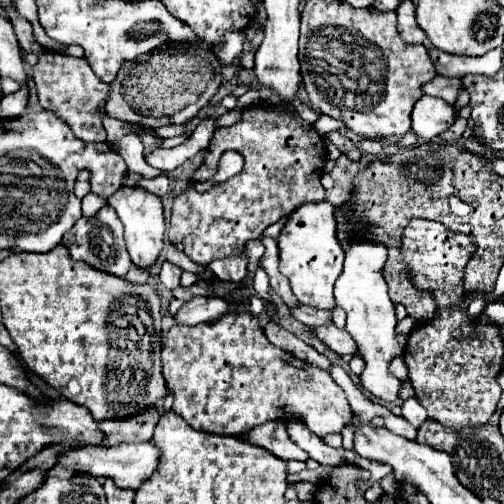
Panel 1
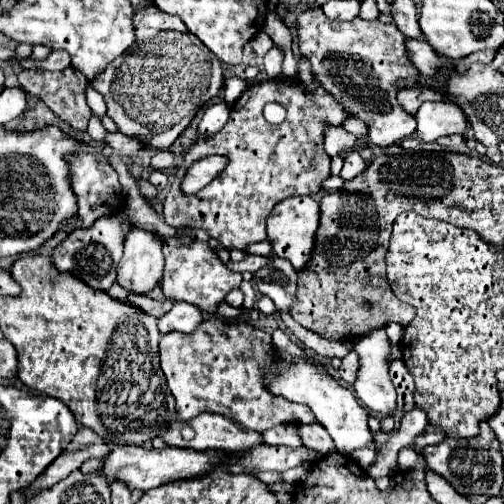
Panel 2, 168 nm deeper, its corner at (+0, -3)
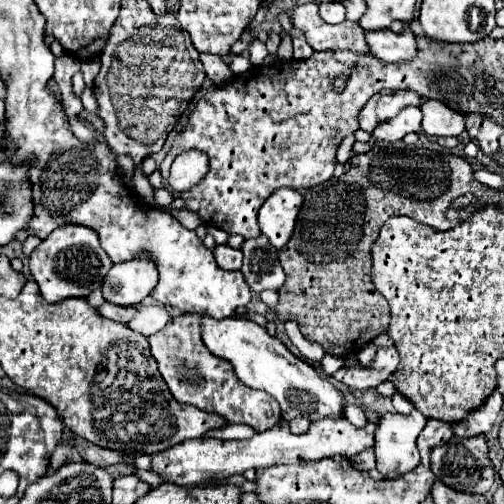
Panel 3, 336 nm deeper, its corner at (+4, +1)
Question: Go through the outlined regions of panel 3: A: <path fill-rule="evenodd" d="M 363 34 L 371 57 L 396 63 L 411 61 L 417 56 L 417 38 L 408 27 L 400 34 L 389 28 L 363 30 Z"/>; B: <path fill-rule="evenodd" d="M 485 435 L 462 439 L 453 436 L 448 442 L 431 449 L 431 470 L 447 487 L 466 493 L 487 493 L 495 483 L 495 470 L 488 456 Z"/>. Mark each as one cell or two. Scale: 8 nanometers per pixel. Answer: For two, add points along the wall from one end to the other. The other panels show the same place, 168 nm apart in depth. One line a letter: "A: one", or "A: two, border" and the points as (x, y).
A: one
B: one

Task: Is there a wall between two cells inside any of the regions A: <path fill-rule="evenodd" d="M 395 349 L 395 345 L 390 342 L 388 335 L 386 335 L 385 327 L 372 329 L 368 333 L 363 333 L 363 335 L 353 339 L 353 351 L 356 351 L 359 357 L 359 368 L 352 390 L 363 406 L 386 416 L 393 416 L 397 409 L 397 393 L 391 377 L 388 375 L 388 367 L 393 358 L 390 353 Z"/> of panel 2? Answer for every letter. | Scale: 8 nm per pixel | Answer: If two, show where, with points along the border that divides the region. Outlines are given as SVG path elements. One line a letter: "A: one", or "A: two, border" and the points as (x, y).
A: one

